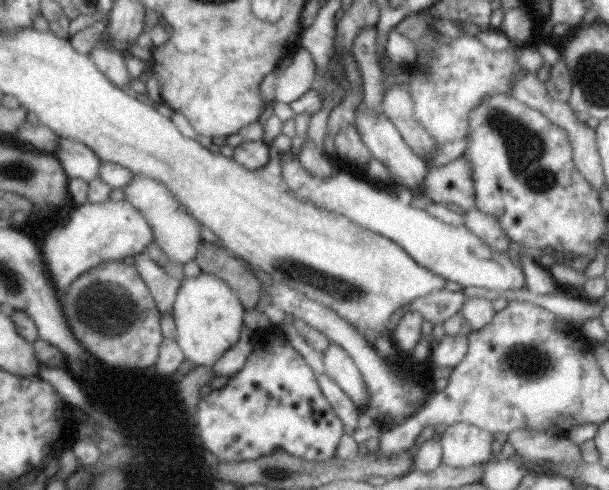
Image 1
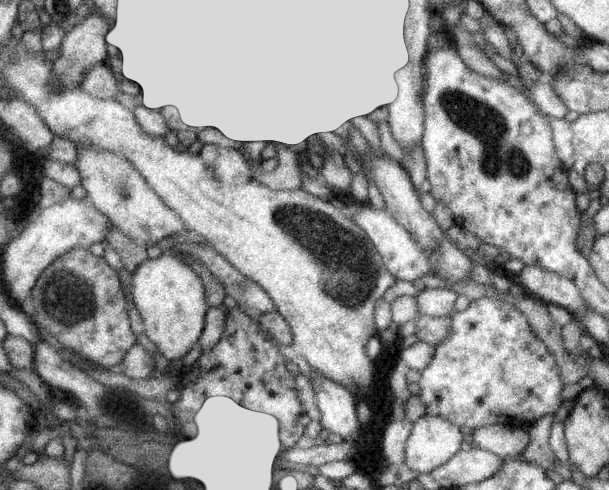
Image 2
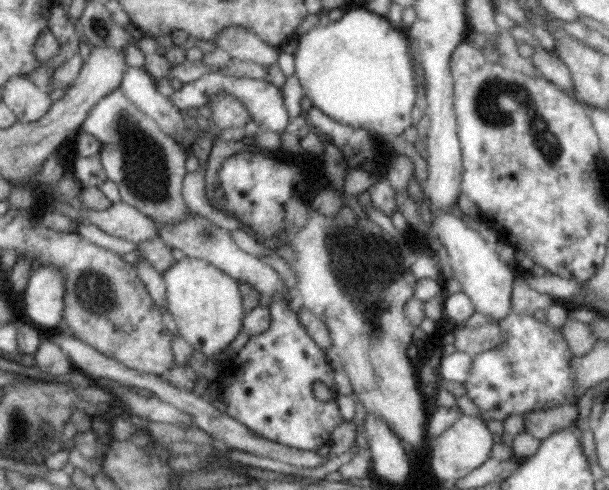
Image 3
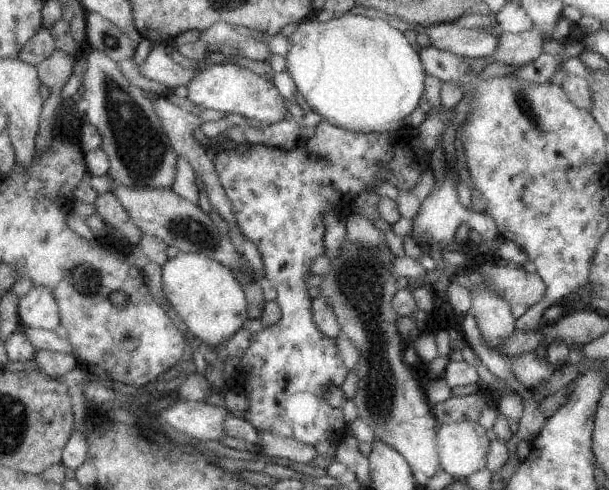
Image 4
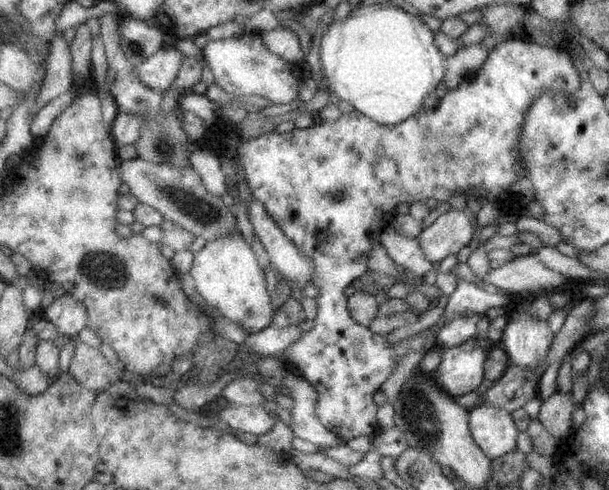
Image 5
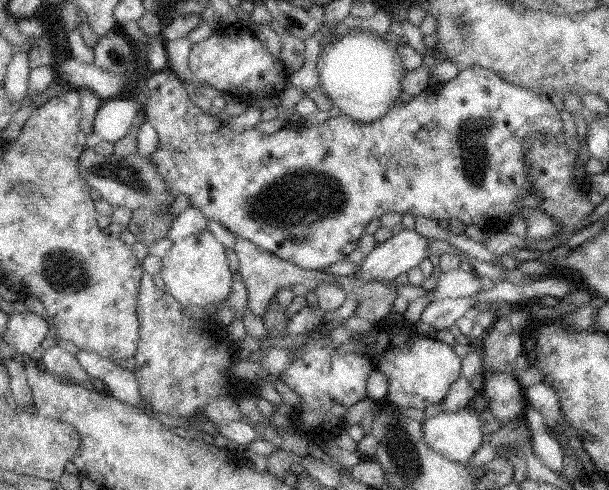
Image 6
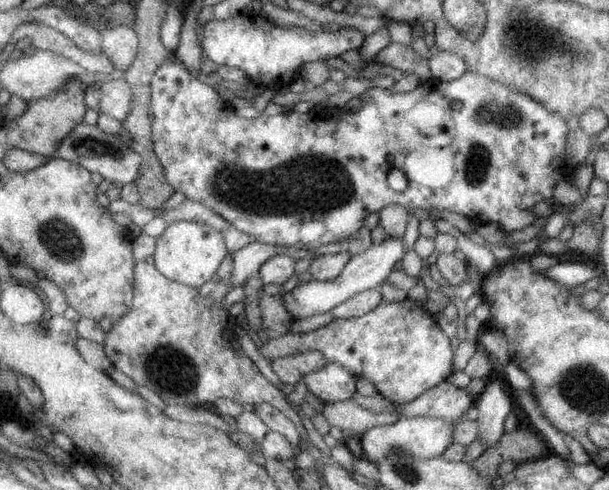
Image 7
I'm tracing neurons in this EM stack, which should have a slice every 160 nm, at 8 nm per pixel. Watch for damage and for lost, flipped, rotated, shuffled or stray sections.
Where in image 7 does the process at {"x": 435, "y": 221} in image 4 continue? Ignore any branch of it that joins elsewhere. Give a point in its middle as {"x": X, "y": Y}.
{"x": 370, "y": 270}

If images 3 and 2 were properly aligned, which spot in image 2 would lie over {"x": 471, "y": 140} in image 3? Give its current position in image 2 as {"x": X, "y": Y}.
{"x": 439, "y": 136}

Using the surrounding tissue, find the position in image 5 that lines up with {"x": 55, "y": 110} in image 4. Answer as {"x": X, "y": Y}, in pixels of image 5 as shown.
{"x": 78, "y": 112}

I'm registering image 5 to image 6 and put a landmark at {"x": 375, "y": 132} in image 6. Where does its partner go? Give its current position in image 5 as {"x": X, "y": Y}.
{"x": 401, "y": 121}

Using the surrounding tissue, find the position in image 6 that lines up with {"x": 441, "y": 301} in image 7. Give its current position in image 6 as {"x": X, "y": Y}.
{"x": 446, "y": 309}

